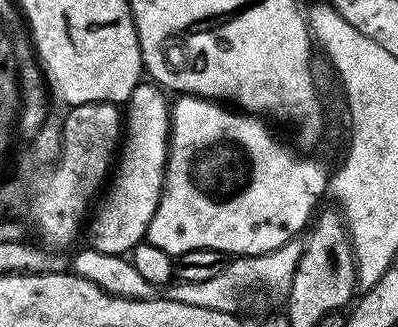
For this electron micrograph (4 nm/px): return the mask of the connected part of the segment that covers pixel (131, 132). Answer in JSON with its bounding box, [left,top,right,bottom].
[87,82,171,255]

